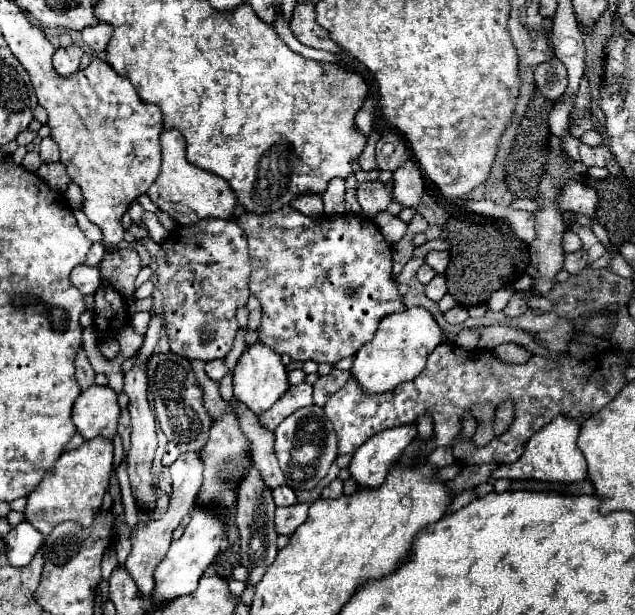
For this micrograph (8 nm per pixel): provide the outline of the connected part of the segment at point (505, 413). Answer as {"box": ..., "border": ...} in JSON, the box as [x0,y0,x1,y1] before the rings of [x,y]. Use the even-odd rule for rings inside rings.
{"box":[494,400,514,435],"border":[[[507,400],[496,409],[494,435],[502,435],[502,431],[506,431],[506,427],[510,427],[512,421],[514,421],[514,406]]]}

